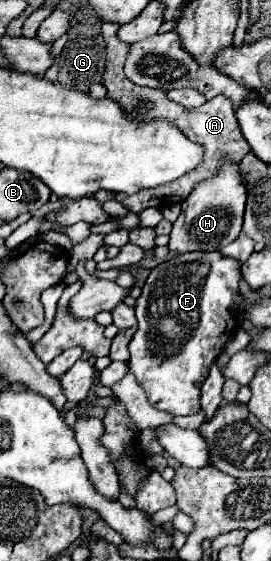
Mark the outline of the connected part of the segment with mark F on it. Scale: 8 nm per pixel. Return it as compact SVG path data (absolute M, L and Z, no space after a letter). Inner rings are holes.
M220 251L214 253L186 253L166 259L150 271L144 283L142 295L136 299L138 331L130 341L130 369L136 375L140 387L146 391L148 401L158 409L172 415L194 415L200 411L200 387L208 377L210 365L216 361L224 345L232 339L236 321L230 313L234 299L238 297L238 281L242 263L228 259Z

